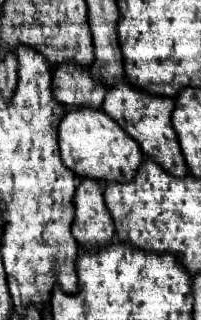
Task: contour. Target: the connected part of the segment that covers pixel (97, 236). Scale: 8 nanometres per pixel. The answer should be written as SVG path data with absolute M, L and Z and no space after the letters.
M82 178L76 188L74 206L76 206L76 218L72 224L72 234L82 248L104 248L104 244L110 244L114 240L114 220L104 204L100 182L90 180L90 178Z

